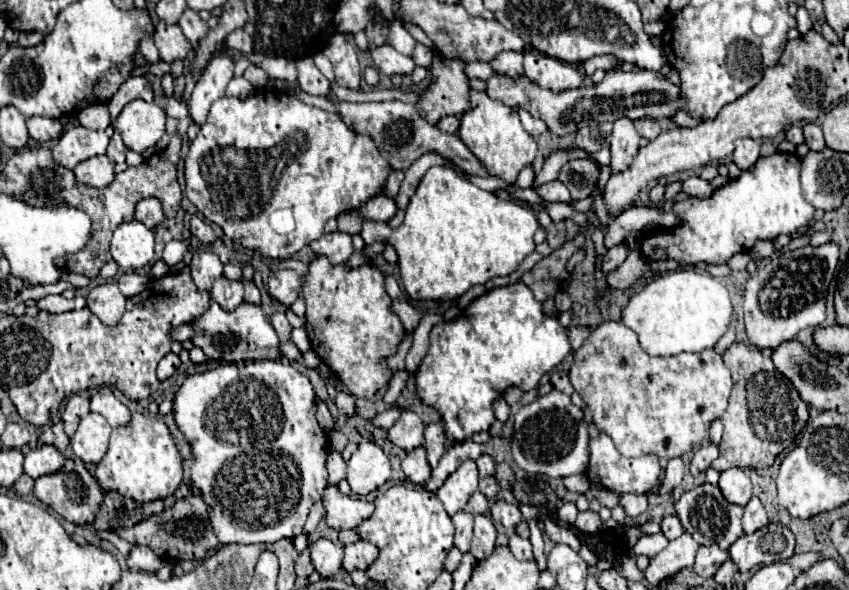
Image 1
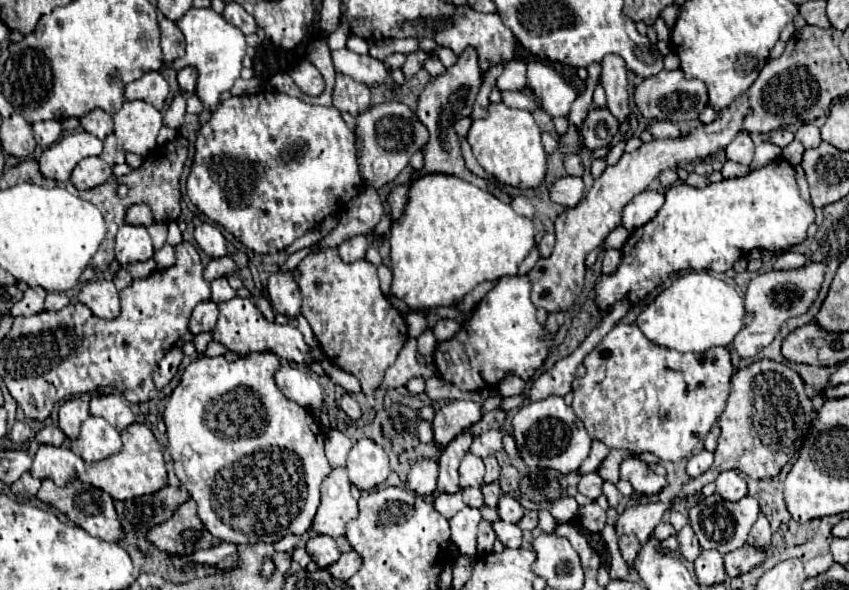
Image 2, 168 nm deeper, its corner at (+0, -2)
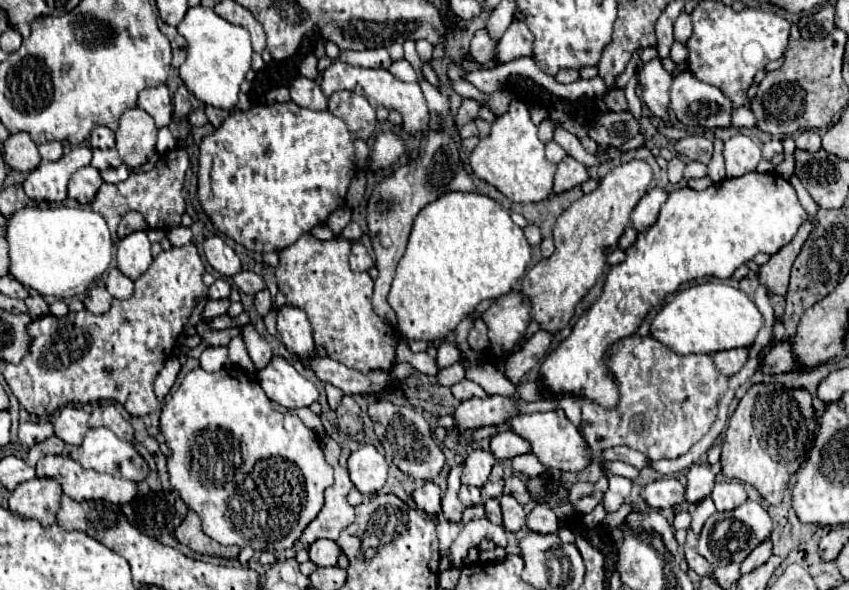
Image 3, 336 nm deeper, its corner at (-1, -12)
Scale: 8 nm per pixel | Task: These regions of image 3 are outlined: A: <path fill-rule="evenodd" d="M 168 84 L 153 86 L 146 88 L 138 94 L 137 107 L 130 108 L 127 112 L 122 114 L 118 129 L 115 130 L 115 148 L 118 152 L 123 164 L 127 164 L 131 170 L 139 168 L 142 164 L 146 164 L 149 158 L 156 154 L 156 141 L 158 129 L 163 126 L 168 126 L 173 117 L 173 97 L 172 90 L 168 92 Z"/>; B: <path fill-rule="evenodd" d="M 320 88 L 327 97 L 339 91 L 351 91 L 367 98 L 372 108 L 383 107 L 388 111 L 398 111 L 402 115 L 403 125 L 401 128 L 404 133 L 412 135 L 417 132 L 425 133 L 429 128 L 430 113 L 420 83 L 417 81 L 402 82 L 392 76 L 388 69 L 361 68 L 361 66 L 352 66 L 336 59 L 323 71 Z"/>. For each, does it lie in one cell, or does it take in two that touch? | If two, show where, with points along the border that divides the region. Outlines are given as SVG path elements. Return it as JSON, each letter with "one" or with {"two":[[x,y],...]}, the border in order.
{"A":{"two":[[136,107],[143,109],[154,120],[158,128]]},"B":"one"}

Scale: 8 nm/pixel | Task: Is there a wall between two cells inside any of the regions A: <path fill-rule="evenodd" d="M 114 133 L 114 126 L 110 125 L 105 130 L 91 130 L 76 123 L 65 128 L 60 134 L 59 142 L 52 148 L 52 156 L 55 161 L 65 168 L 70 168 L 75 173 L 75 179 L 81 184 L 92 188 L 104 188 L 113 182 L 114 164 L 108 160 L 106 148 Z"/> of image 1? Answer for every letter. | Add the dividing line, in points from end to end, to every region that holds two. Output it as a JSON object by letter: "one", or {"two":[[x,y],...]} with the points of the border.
{"A":{"two":[[105,155],[99,154],[87,157],[72,169]]}}

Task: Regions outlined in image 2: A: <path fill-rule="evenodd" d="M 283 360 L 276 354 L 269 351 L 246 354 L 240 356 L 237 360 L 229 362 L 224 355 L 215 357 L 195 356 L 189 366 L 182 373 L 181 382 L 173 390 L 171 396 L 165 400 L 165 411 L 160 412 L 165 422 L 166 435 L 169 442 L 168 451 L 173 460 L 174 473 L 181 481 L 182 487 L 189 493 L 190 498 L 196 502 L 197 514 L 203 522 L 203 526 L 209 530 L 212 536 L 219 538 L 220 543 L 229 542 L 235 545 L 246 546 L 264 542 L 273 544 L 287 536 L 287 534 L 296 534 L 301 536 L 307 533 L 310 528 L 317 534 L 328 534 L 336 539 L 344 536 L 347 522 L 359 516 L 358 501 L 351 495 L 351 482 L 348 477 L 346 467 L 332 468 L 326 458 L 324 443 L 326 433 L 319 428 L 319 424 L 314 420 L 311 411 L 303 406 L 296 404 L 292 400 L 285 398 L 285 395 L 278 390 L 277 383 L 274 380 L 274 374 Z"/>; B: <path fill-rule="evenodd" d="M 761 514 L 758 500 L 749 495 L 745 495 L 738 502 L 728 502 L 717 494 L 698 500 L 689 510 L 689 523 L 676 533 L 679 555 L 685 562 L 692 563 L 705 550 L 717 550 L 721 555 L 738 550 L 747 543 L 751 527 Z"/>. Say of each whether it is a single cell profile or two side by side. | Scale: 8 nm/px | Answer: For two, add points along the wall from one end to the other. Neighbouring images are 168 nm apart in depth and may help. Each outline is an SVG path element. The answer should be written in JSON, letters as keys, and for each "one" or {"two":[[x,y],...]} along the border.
{"A":{"two":[[332,468],[320,483],[318,507],[312,518],[311,527]]},"B":{"two":[[689,522],[690,528],[694,532],[698,545],[702,550]]}}

